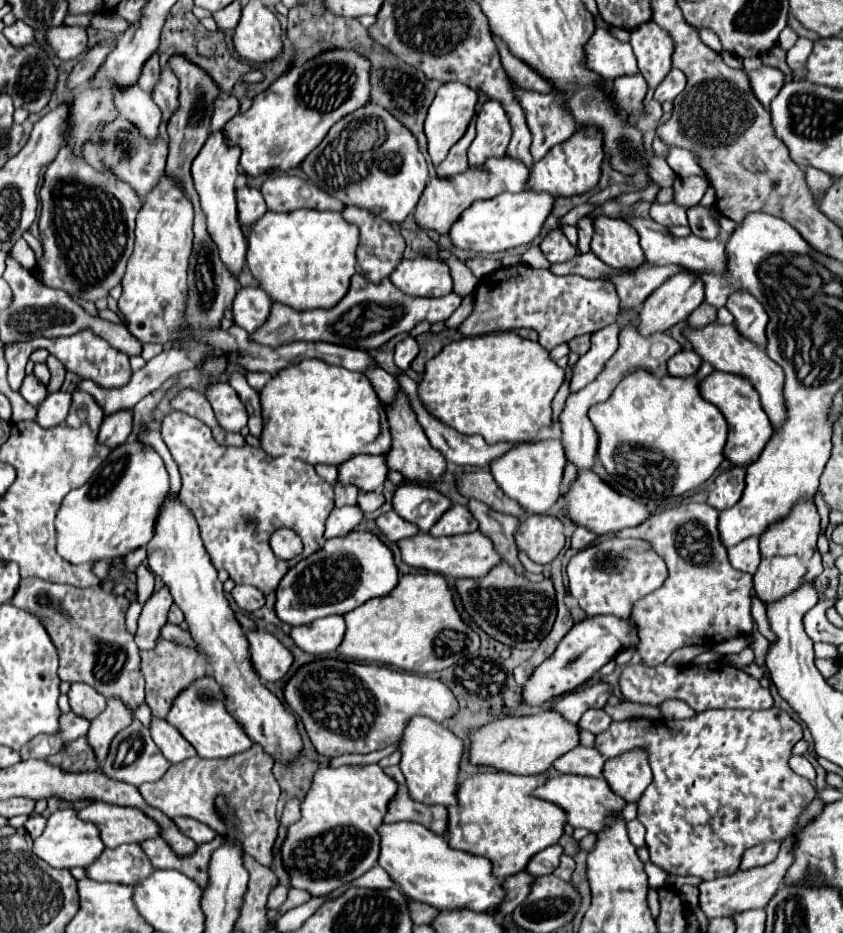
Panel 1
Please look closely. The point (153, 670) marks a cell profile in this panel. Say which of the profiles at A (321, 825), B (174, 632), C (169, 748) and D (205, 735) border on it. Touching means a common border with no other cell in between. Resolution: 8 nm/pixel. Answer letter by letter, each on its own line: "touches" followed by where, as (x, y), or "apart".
A: apart
B: touches (178, 643)
C: touches (159, 717)
D: touches (182, 692)

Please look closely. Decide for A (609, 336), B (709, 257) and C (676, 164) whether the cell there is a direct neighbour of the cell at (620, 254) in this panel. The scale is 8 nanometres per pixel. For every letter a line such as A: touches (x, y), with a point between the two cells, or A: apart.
A: apart
B: touches (638, 236)
C: apart

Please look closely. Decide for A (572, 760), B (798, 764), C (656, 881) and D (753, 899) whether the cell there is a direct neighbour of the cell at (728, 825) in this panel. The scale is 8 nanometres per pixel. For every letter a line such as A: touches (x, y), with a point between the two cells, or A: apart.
A: touches (600, 753)
B: touches (797, 773)
C: touches (660, 867)
D: touches (722, 875)

